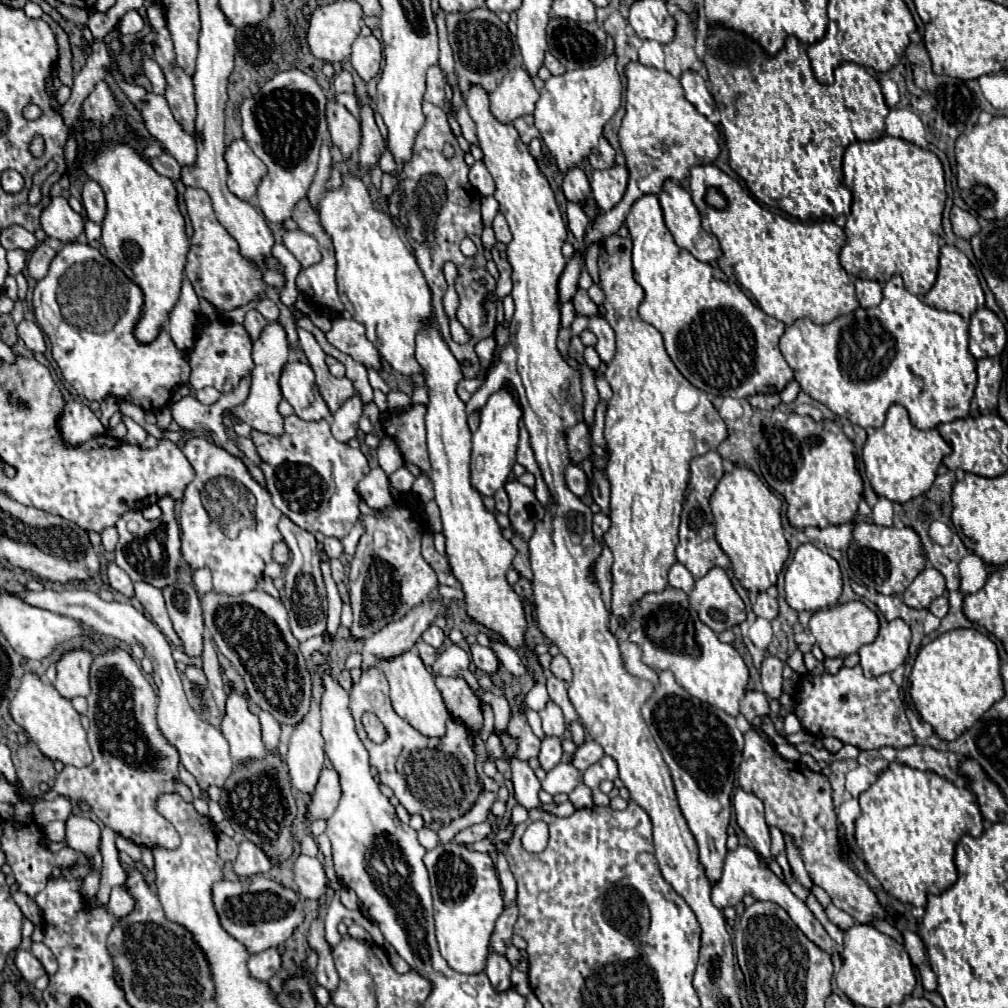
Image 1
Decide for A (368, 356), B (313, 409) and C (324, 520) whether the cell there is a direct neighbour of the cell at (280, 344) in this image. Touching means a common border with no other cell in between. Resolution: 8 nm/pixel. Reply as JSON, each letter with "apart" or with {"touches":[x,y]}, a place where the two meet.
{"A":"apart","B":{"touches":[279,378]},"C":{"touches":[271,433]}}

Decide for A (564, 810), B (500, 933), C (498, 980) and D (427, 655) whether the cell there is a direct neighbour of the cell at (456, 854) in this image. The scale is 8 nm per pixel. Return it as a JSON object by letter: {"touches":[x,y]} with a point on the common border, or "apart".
{"A":"apart","B":{"touches":[493,929]},"C":{"touches":[485,961]},"D":"apart"}

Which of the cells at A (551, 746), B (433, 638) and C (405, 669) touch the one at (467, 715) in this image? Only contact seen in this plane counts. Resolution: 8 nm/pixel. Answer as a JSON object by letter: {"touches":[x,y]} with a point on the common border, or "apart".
{"A":"apart","B":"apart","C":{"touches":[442,696]}}

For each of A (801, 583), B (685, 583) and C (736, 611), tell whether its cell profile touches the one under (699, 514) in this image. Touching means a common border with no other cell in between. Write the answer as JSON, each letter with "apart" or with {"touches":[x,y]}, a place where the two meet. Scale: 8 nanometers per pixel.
{"A":"apart","B":{"touches":[687,569]},"C":{"touches":[709,569]}}

